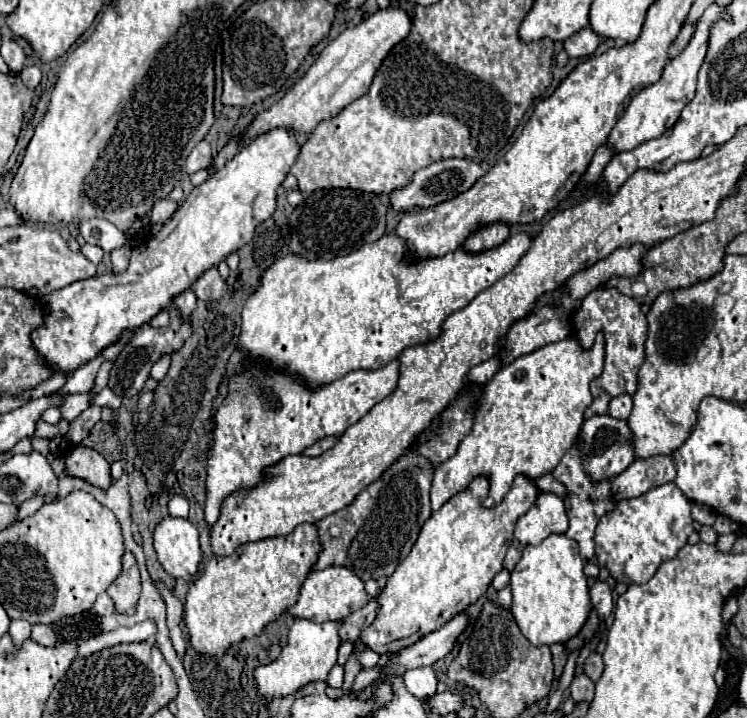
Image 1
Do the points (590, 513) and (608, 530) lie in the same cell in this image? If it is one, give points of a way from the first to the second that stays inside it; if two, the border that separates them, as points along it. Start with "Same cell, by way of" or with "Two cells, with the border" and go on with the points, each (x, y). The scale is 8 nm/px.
Two cells, with the border (595, 560), (595, 531), (597, 531), (601, 519), (614, 511), (614, 508), (617, 507), (617, 502)

